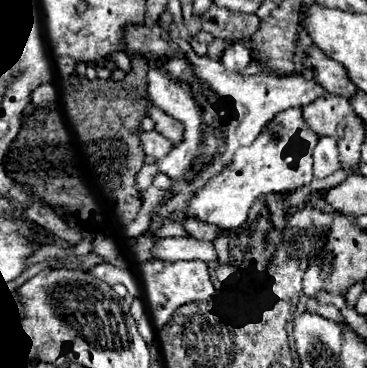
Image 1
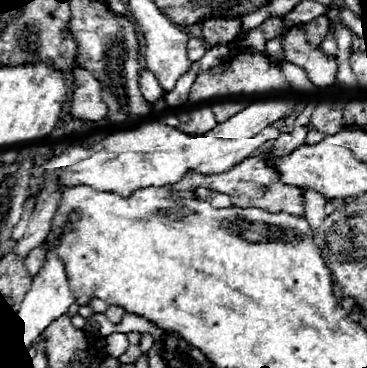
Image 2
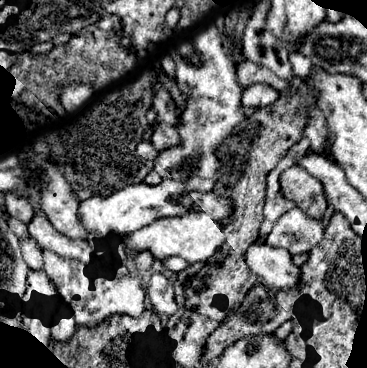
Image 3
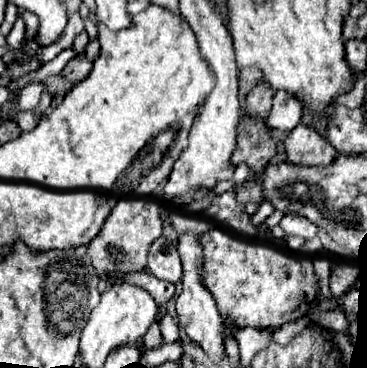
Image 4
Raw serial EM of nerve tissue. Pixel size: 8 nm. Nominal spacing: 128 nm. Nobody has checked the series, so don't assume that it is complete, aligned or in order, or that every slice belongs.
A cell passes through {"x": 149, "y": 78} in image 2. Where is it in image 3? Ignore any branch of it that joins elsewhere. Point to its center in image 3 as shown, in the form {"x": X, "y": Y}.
{"x": 276, "y": 205}

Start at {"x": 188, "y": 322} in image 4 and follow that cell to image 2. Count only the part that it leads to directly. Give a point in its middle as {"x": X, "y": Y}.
{"x": 162, "y": 157}

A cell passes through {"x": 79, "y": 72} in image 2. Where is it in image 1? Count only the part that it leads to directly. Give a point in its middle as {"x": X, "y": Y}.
{"x": 332, "y": 116}

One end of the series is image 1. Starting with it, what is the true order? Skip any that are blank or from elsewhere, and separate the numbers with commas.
1, 3, 2, 4

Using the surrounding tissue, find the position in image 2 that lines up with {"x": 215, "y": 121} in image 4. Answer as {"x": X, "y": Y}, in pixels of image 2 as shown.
{"x": 103, "y": 164}

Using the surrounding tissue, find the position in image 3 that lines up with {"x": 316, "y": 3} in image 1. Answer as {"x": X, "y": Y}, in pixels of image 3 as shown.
{"x": 351, "y": 86}

